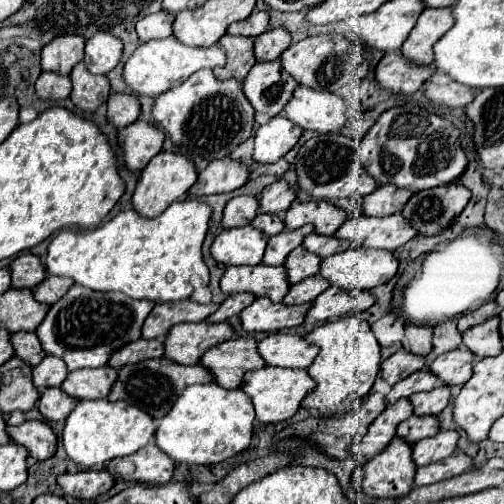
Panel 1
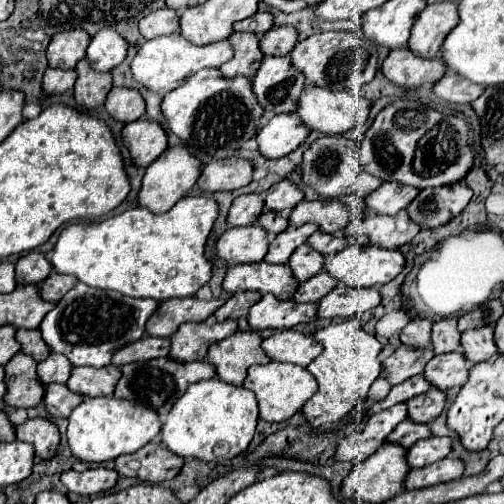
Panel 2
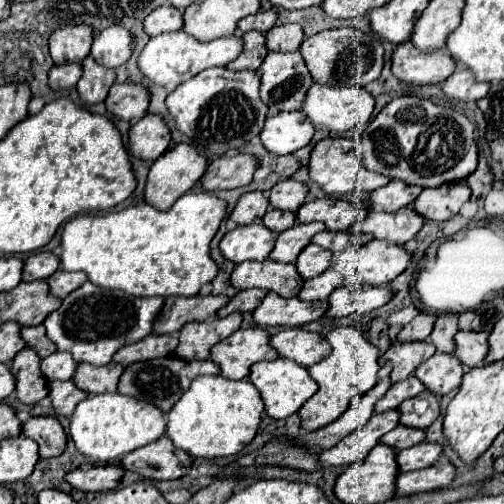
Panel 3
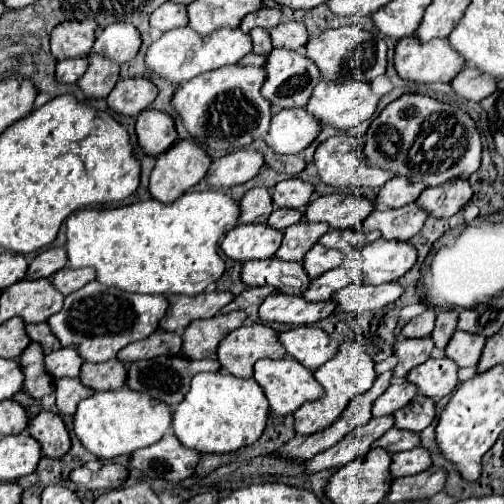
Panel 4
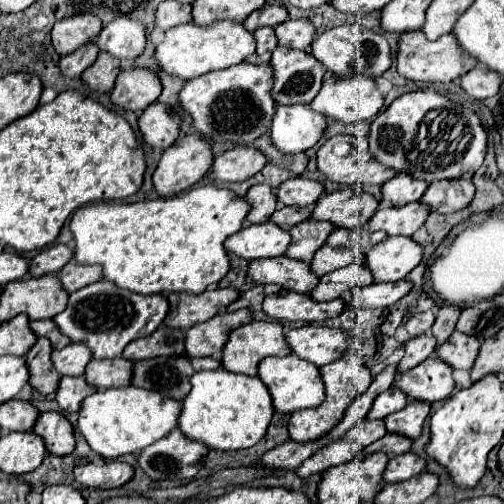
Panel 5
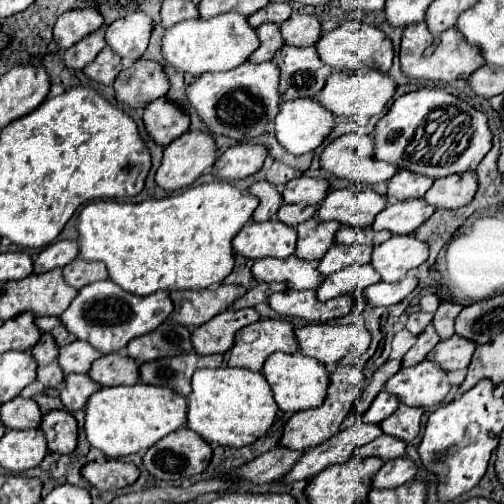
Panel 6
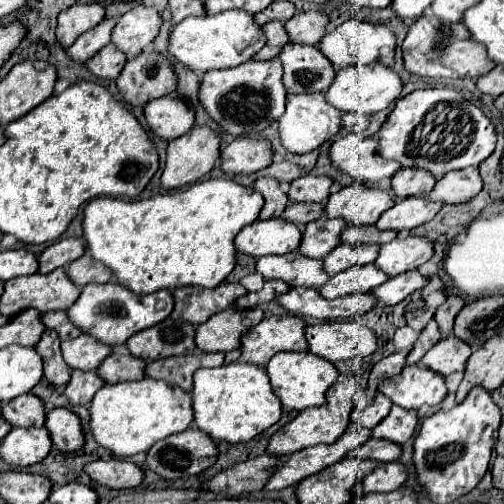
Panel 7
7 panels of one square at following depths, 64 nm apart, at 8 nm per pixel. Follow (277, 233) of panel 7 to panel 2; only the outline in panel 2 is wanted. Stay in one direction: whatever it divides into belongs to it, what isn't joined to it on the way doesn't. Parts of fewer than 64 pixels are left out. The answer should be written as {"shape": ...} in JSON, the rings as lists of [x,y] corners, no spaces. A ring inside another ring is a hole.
{"shape":[[[256,224],[228,228],[218,238],[216,252],[228,266],[260,262],[268,252],[268,234]]]}

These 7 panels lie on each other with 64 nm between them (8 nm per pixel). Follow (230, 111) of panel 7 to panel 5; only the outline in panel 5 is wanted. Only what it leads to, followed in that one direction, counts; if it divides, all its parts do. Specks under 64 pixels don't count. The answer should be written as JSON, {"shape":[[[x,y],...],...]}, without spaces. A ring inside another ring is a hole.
{"shape":[[[242,62],[188,80],[178,94],[178,102],[190,114],[192,128],[212,146],[222,142],[232,142],[232,146],[248,146],[270,130],[274,100],[268,94],[268,88],[272,88],[270,64],[254,66]]]}

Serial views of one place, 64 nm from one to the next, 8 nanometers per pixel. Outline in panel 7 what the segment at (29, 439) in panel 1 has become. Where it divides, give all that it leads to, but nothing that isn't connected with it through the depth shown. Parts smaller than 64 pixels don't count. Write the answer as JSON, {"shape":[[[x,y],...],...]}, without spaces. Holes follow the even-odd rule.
{"shape":[[[54,408],[46,414],[46,424],[52,444],[60,452],[74,452],[84,446],[84,434],[80,420],[68,408]]]}

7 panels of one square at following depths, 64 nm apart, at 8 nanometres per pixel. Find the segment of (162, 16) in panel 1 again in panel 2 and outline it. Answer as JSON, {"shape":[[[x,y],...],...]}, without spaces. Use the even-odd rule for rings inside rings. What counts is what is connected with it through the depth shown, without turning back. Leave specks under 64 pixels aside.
{"shape":[[[170,8],[156,10],[156,12],[148,14],[146,18],[142,18],[138,28],[146,40],[166,36],[166,34],[174,34],[174,32],[178,32],[178,14],[172,12]]]}

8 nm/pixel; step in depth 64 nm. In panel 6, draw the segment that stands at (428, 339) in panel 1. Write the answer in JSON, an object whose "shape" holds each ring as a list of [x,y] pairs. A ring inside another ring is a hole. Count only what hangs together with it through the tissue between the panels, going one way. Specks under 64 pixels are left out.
{"shape":[[[414,312],[408,316],[408,322],[406,322],[406,328],[416,336],[420,332],[424,332],[424,328],[432,322],[432,314],[428,312]]]}

